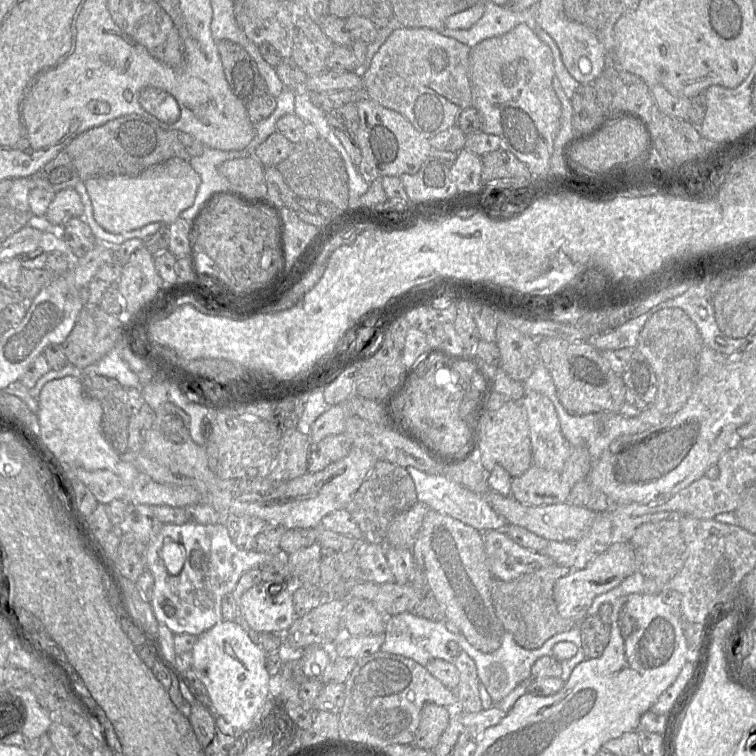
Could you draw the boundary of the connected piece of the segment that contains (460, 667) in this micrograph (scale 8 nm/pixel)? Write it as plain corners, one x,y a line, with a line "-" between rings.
461,651
454,665
459,673
459,683
455,690
457,697
457,710
476,713
483,709
479,695
479,678
474,661

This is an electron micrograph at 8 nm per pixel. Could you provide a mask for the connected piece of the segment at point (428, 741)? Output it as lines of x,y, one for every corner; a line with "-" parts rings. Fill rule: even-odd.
434,703
426,704
420,713
413,745
425,750
433,750
451,718
450,709

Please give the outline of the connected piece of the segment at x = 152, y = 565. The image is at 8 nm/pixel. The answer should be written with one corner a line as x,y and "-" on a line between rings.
191,521
182,525
163,524
147,544
147,569
154,577
150,604
158,622
166,625
174,634
197,637
223,620
222,599
233,592
245,571
279,559
279,556
256,549
239,549
232,542
222,521
215,524
197,524

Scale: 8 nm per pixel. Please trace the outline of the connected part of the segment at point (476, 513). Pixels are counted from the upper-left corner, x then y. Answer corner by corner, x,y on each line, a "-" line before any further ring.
412,466
406,467
413,479
419,502
426,504
431,510
449,515
479,531
490,529
502,530
506,527
505,518
497,514
487,501
461,483
444,474
428,474

